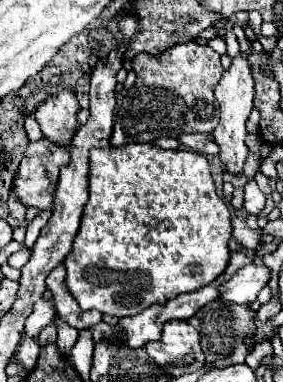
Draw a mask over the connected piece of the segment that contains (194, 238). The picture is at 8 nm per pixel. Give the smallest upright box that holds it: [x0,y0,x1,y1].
[64,143,232,317]

